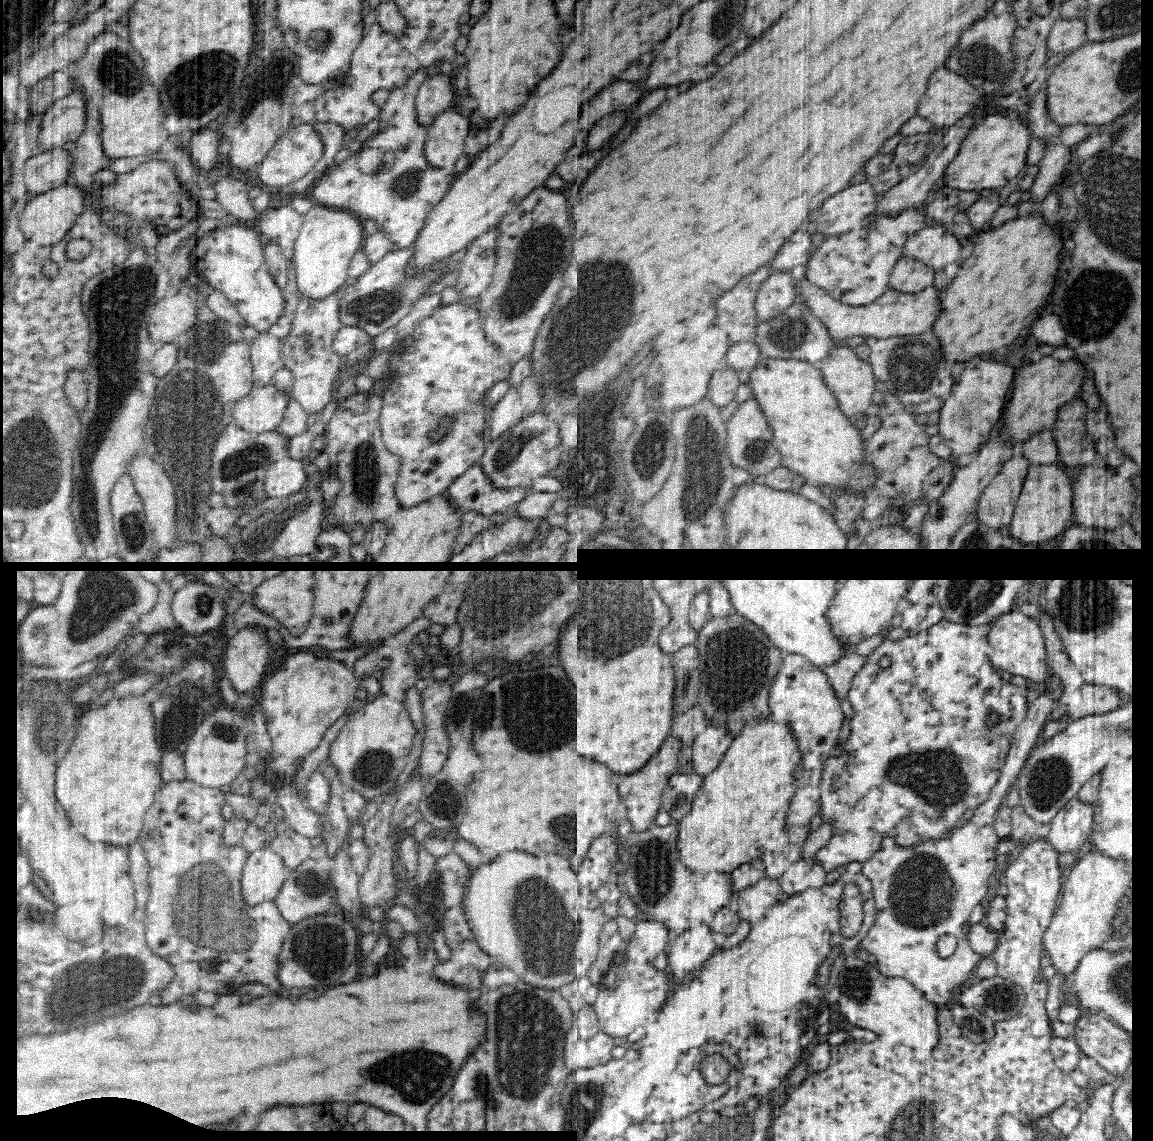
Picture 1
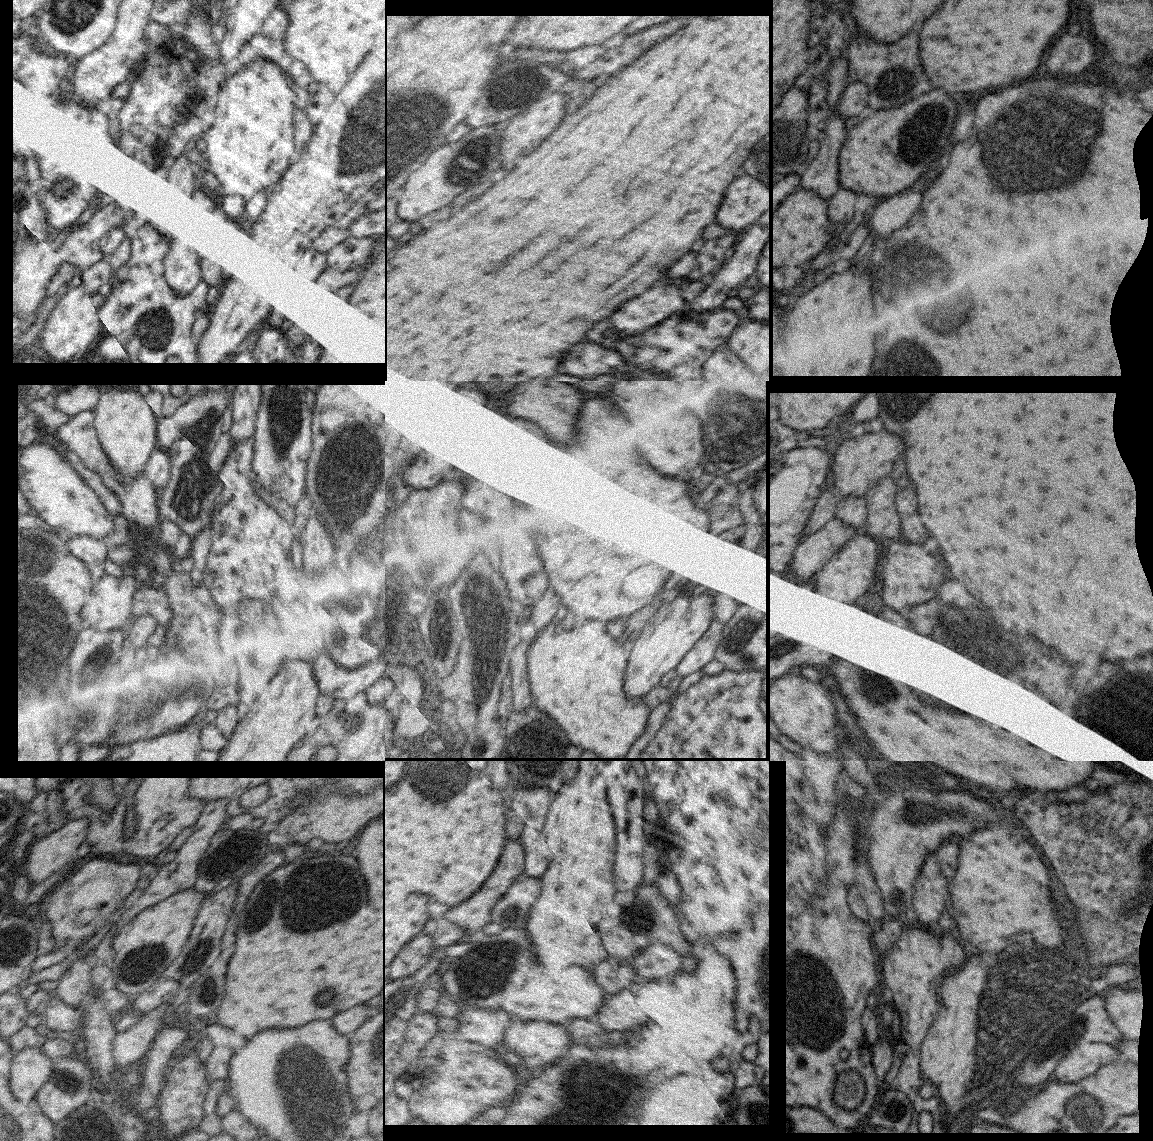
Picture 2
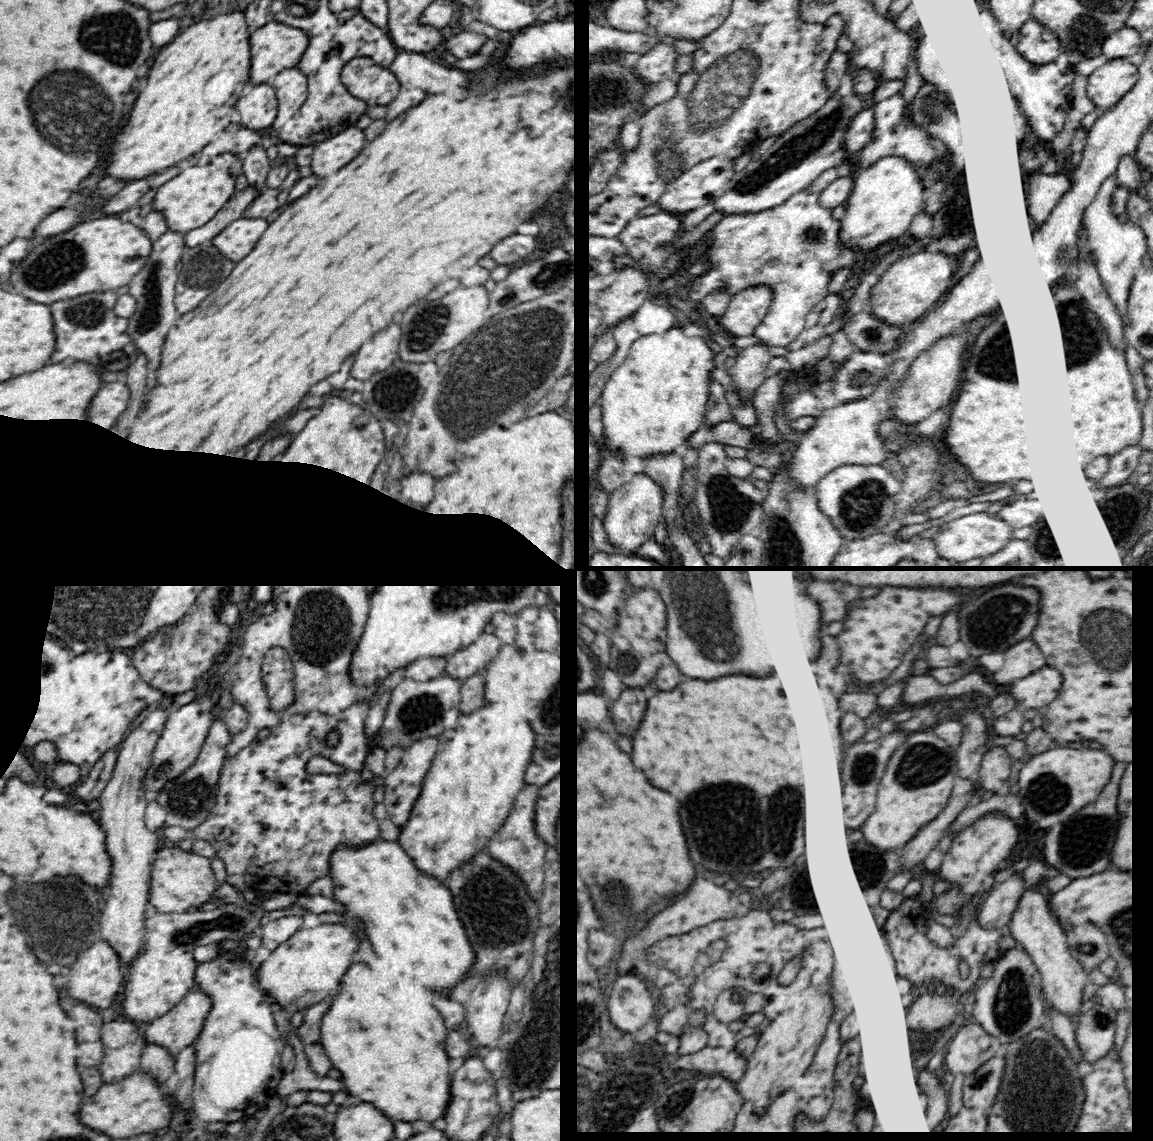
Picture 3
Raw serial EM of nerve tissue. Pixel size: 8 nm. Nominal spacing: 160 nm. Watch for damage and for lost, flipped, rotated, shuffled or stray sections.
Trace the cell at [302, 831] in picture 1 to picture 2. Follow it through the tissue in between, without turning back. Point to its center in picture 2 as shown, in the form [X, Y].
[60, 1019]

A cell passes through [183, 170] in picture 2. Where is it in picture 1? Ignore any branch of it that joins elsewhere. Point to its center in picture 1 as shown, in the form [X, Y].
[436, 94]

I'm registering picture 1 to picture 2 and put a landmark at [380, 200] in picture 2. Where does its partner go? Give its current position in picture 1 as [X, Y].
[635, 81]

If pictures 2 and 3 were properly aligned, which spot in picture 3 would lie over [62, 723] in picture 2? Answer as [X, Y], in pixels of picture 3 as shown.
[1043, 1003]

